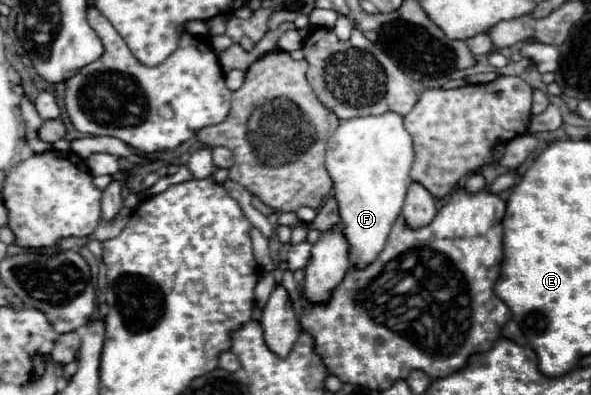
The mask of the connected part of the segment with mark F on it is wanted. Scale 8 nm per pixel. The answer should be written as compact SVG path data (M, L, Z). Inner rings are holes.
M394 111L344 119L330 137L326 169L334 181L334 197L338 199L340 223L350 243L350 259L358 269L372 263L384 249L412 181L412 161L412 137L404 127L404 117Z

